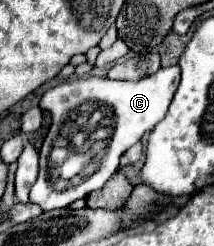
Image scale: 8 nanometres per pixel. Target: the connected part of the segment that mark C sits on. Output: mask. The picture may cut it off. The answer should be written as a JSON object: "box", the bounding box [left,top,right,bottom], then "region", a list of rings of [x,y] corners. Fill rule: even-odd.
{"box":[30,66,180,210],"region":[[[170,66],[170,68],[160,68],[156,74],[144,76],[140,80],[110,80],[110,78],[90,76],[90,78],[78,78],[78,80],[64,82],[64,84],[58,84],[54,88],[48,88],[44,92],[42,100],[40,100],[40,108],[50,112],[52,124],[50,124],[50,132],[46,134],[46,140],[40,148],[40,174],[38,174],[38,180],[32,184],[30,202],[38,204],[42,210],[68,208],[74,200],[86,198],[88,194],[100,190],[110,180],[110,176],[116,174],[118,164],[120,164],[120,156],[166,116],[166,110],[172,102],[176,88],[178,88],[178,82],[180,82],[180,70],[178,70],[178,66]],[[90,102],[98,102],[100,106],[104,106],[104,128],[110,128],[110,120],[114,122],[112,124],[112,140],[106,148],[104,158],[100,160],[100,168],[94,174],[82,178],[74,186],[70,184],[64,190],[54,190],[54,184],[50,182],[50,176],[48,176],[48,156],[50,156],[52,144],[58,136],[60,126],[66,122],[68,114],[72,110],[76,110],[80,104],[90,104]]]}

